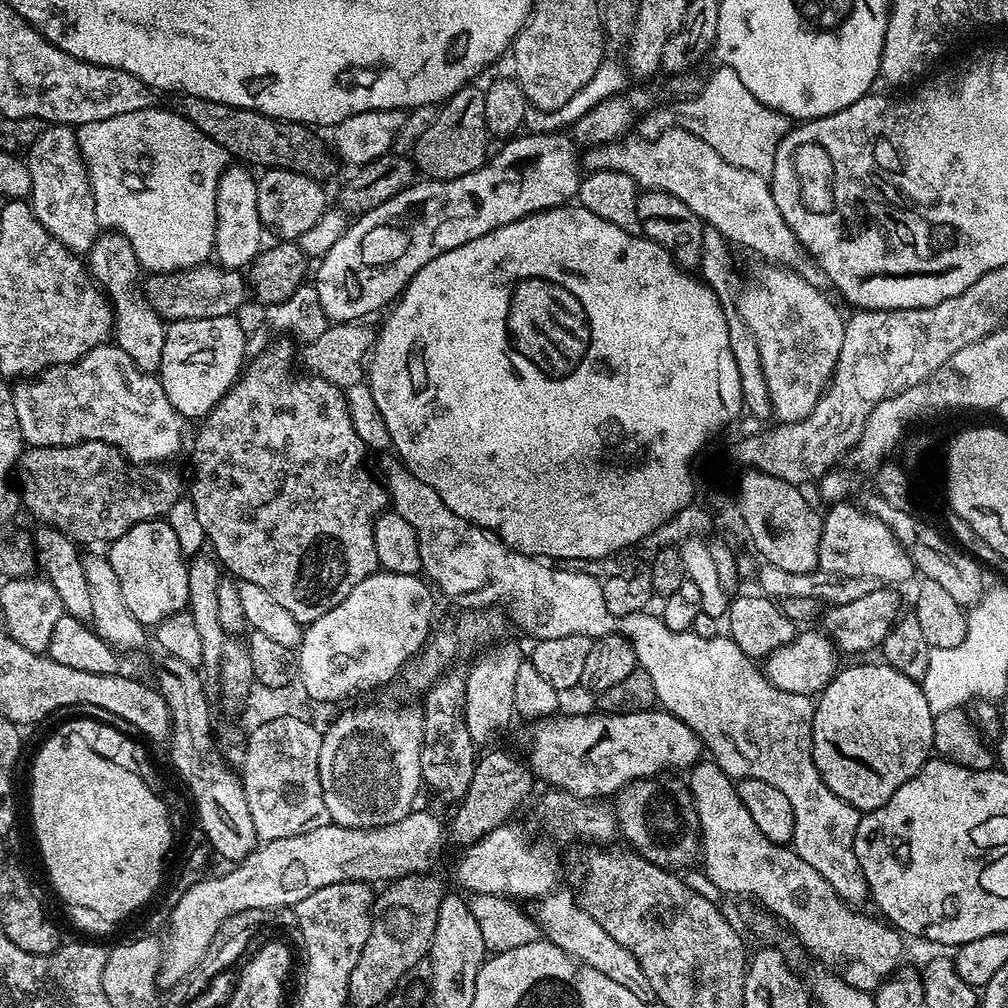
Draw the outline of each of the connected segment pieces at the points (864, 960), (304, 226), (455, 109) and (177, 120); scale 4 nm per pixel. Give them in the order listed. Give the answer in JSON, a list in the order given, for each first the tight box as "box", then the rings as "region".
[{"box":[686,758,904,994],"region":[[[704,758],[692,765],[686,776],[688,791],[692,793],[692,802],[696,808],[696,819],[700,842],[699,859],[704,859],[702,871],[719,892],[733,892],[736,896],[757,896],[773,917],[781,916],[796,931],[796,936],[808,947],[808,952],[816,960],[825,964],[829,973],[838,975],[850,986],[862,992],[872,994],[881,983],[892,976],[901,967],[900,959],[904,956],[904,944],[901,933],[887,923],[870,920],[862,916],[860,911],[845,904],[840,895],[810,866],[802,862],[802,858],[791,847],[775,844],[754,826],[754,818],[750,818],[750,810],[742,802],[736,792],[733,777],[727,776],[711,759]]]},{"box":[256,168,329,242],"region":[[[269,168],[259,173],[256,189],[258,190],[258,218],[264,223],[265,233],[276,235],[280,242],[296,242],[318,218],[322,218],[329,207],[324,197],[324,188],[319,179],[303,176],[295,170]]]},{"box":[410,86,490,179],"region":[[[476,86],[460,88],[446,101],[410,153],[417,169],[427,179],[462,178],[462,174],[470,174],[486,163],[486,157],[489,155],[488,140],[490,141],[490,133],[486,126],[486,98],[483,87],[472,87]]]},{"box":[75,106,230,274],"region":[[[153,106],[134,110],[130,114],[118,114],[114,118],[106,118],[97,124],[80,126],[75,129],[76,145],[80,148],[80,159],[83,160],[88,173],[88,182],[92,186],[92,197],[96,207],[96,223],[101,229],[121,232],[134,246],[134,254],[140,260],[141,269],[152,274],[166,272],[182,272],[185,268],[198,268],[213,255],[216,247],[216,191],[218,190],[218,178],[223,174],[230,157],[214,138],[202,134],[198,126],[194,126],[179,111],[167,112],[164,108]]]}]

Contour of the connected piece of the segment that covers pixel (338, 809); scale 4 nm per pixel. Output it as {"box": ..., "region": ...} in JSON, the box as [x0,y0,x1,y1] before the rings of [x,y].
{"box":[318,707,424,828],"region":[[[419,707],[416,708],[356,708],[345,716],[340,716],[327,729],[322,732],[322,750],[318,758],[318,778],[322,782],[322,798],[326,802],[328,819],[333,824],[341,824],[347,828],[381,828],[397,824],[402,818],[406,818],[414,810],[412,804],[416,795],[422,789],[420,779],[420,751],[422,750],[422,738],[424,737],[424,718]]]}

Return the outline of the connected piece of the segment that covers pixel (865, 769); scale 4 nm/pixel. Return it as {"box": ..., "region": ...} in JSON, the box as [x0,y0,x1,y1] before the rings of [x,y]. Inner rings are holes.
{"box":[812,662,934,813],"region":[[[877,662],[877,664],[856,664],[853,668],[841,667],[837,671],[835,678],[825,686],[823,692],[819,693],[818,699],[814,704],[812,714],[812,757],[816,763],[818,774],[822,778],[822,782],[826,782],[826,786],[831,792],[838,794],[838,798],[842,798],[850,806],[859,808],[861,813],[872,812],[876,808],[881,808],[895,794],[898,786],[902,786],[920,772],[921,766],[933,755],[933,738],[934,717],[930,710],[930,702],[926,702],[926,694],[923,687],[917,681],[906,678],[906,674],[894,670],[889,664],[883,662]]]}

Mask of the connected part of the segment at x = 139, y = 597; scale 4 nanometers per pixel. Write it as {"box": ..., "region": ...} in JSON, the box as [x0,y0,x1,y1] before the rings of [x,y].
{"box":[106,519,188,626],"region":[[[167,519],[143,520],[126,530],[122,538],[111,541],[109,548],[112,549],[107,549],[106,555],[114,574],[118,576],[122,598],[126,606],[130,606],[130,614],[134,614],[140,624],[155,626],[167,616],[187,609],[188,566]]]}

